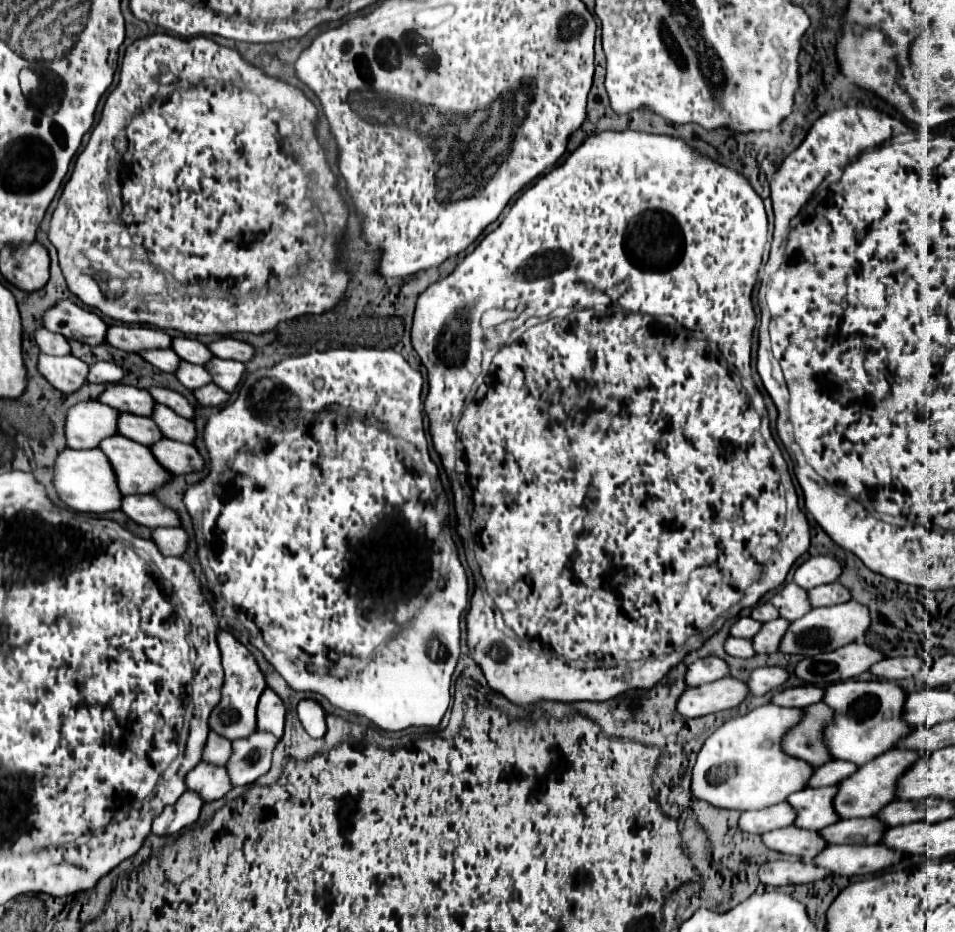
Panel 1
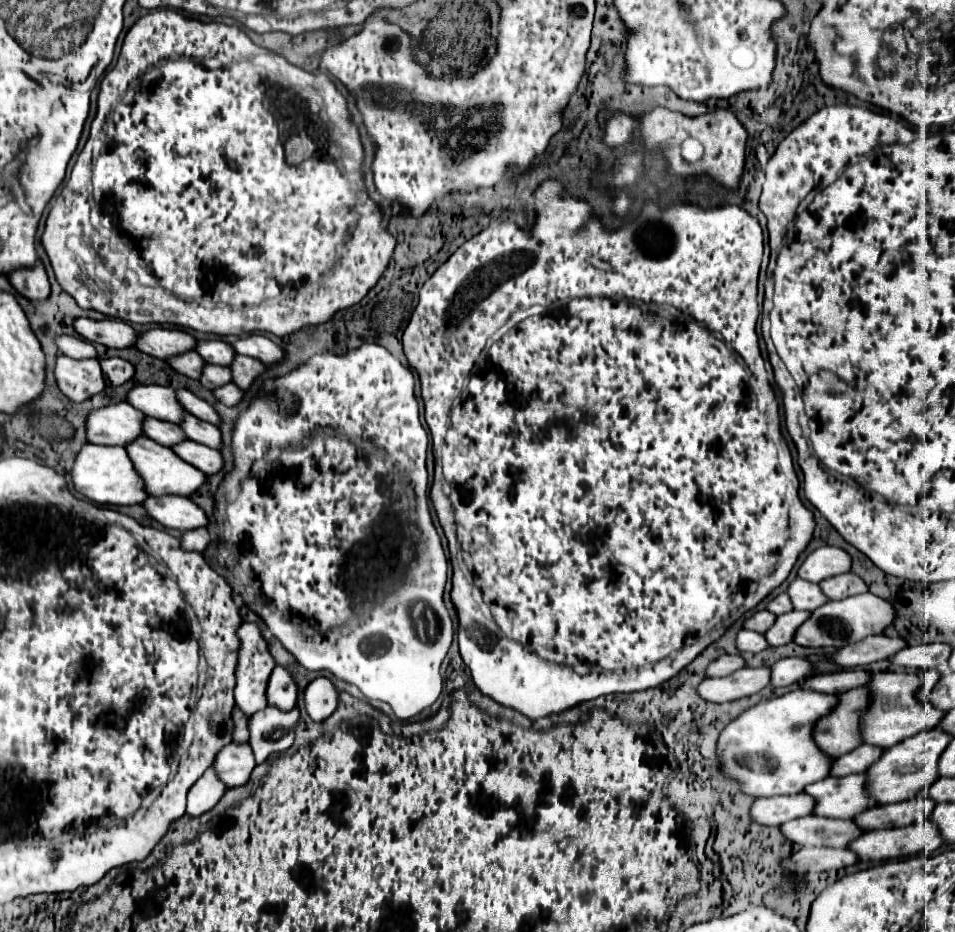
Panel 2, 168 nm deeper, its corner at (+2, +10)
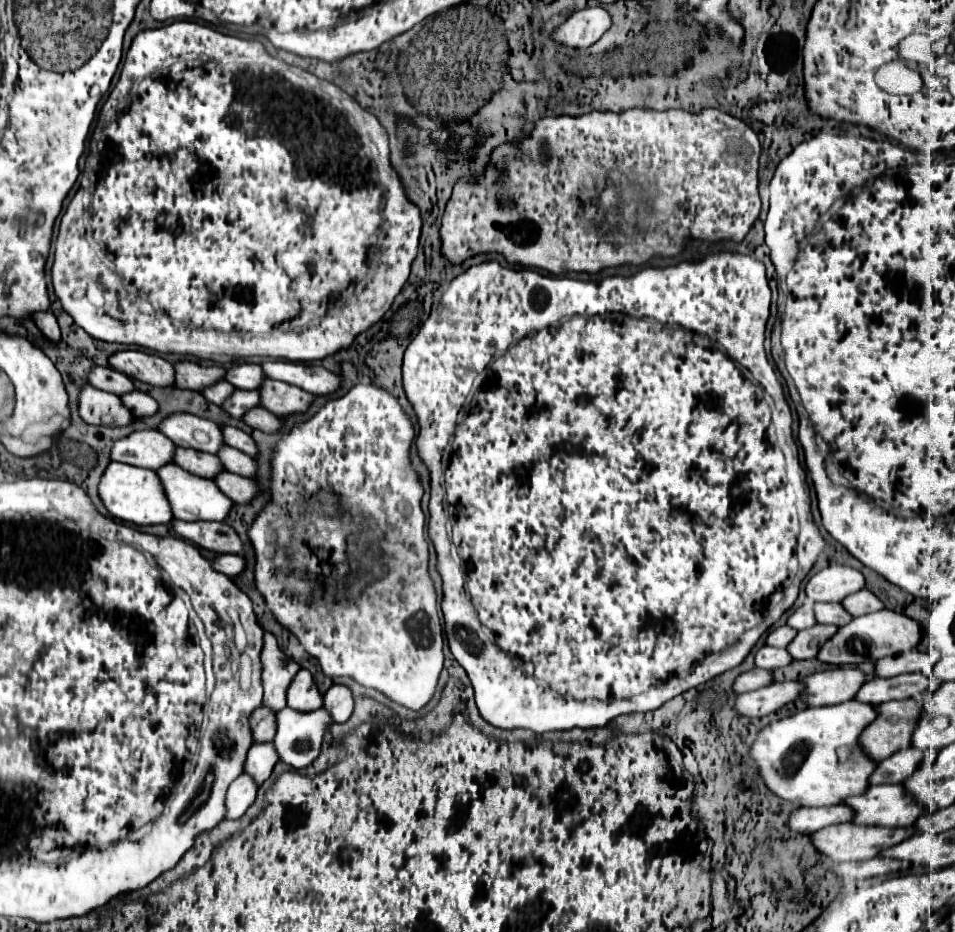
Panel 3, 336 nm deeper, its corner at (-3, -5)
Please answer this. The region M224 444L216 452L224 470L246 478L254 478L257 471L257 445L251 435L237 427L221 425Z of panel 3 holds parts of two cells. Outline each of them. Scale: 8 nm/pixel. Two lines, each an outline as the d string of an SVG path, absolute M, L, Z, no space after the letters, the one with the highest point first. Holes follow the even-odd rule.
M221 425L221 434L224 444L239 449L250 457L257 457L257 445L255 445L251 435L237 429L237 427L228 425Z
M222 444L220 450L215 453L222 462L224 470L246 478L254 478L257 471L255 458L242 453L239 449Z

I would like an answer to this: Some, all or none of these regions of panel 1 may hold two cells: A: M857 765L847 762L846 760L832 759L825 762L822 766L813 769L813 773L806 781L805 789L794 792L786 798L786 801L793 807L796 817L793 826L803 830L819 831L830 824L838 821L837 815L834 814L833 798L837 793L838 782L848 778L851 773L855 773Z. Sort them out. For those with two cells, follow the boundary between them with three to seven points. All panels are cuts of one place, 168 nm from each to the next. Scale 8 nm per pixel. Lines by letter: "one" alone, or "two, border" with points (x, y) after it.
A: two, border (836, 785), (821, 786), (806, 787)

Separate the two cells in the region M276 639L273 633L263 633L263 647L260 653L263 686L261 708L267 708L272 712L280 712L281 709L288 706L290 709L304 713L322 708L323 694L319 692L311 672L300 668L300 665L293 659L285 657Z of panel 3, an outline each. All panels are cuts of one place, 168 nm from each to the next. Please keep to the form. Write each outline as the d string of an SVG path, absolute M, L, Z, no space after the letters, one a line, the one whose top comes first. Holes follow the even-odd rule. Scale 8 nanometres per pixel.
M263 633L263 647L260 653L263 696L261 708L280 712L287 706L286 692L300 665L283 655L273 633Z
M303 668L292 678L286 697L290 709L304 713L316 711L323 705L323 694L319 692L311 672Z

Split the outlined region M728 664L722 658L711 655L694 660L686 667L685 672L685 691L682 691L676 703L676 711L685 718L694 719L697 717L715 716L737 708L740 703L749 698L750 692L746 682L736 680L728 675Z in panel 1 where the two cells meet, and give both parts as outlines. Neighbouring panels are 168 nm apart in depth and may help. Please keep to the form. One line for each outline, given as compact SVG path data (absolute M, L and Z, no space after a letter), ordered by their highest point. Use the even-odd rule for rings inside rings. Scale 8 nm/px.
M711 655L694 660L686 667L685 685L687 687L701 686L728 676L728 664L722 658Z
M728 675L701 686L687 687L677 700L676 711L689 719L715 716L725 713L719 710L729 712L737 708L749 696L746 682Z

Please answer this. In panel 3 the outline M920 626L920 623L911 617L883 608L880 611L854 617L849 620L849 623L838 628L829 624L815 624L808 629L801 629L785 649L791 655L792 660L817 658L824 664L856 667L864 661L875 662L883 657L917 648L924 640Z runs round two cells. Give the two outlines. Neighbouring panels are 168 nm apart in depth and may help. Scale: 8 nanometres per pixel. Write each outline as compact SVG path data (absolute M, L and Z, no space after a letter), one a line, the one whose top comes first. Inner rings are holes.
M886 608L860 615L860 617L854 617L849 620L849 623L837 628L836 634L824 642L818 651L817 660L839 667L844 665L856 667L864 661L875 662L883 657L913 650L924 640L923 630L920 626L920 623L915 619Z
M815 624L808 629L798 631L796 638L785 648L792 660L812 660L817 658L818 651L824 642L836 634L837 628L829 624Z

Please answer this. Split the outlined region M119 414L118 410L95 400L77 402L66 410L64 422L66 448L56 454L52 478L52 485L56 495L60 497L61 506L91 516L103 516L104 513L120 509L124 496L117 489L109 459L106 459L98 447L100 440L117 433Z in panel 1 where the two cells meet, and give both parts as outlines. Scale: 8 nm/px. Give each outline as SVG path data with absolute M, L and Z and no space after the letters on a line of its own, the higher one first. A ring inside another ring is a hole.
M95 400L80 401L67 410L64 436L67 448L98 448L103 438L117 433L117 418L120 412Z
M66 447L62 452L56 454L52 485L56 495L60 497L61 506L91 516L103 516L104 513L120 509L121 499L124 497L117 489L109 459L106 459L99 447L92 449Z

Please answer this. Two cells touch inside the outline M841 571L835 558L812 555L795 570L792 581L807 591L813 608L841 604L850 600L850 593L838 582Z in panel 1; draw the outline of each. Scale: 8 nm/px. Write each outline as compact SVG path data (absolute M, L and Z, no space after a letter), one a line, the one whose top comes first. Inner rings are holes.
M812 555L795 570L793 583L811 590L823 584L831 584L838 581L842 568L840 562L829 555Z
M838 581L811 588L807 594L813 608L841 604L850 600L850 593Z

